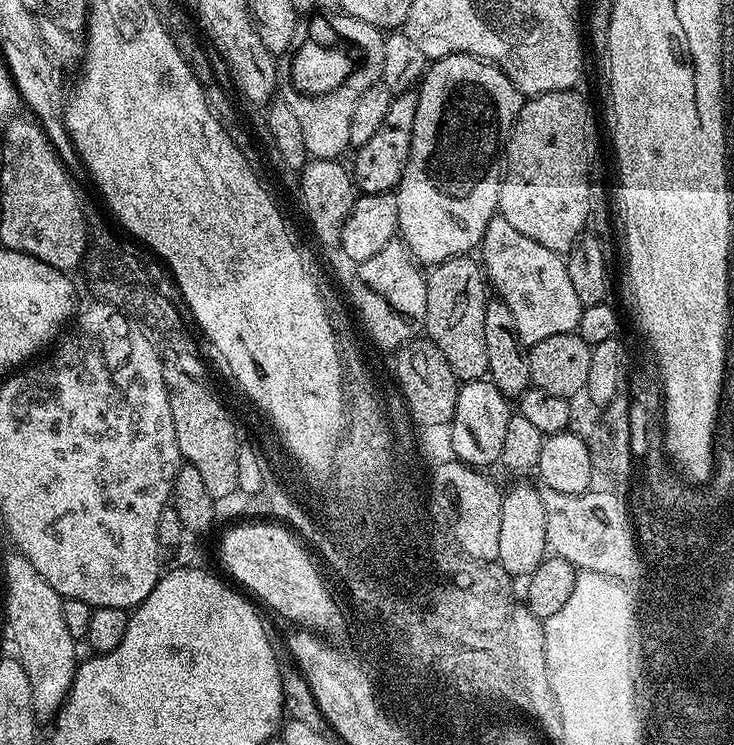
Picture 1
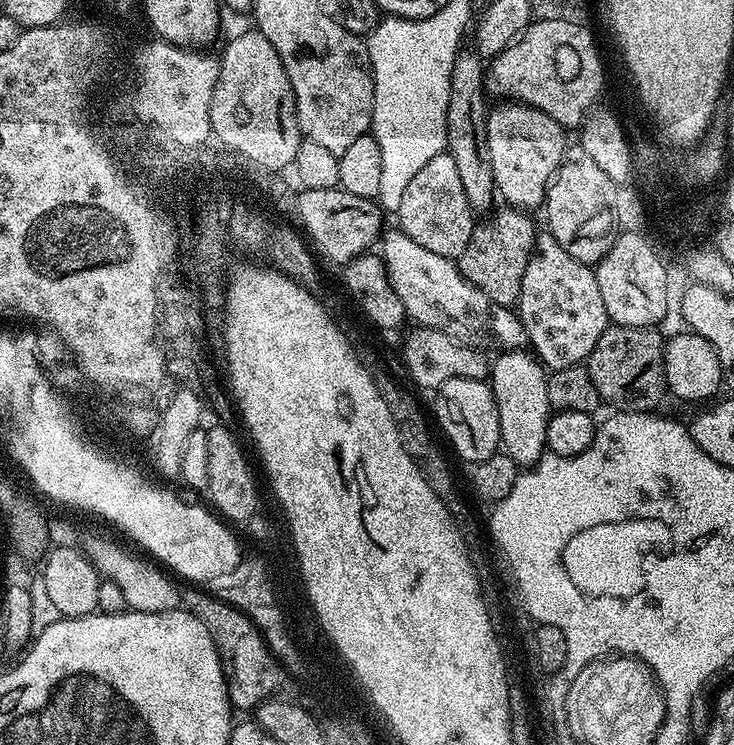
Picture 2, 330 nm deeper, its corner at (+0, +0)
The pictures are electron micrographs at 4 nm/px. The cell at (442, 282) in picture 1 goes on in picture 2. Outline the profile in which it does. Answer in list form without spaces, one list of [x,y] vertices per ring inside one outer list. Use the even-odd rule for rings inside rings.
[[[500,206],[487,217],[485,222],[477,223],[466,250],[458,258],[460,272],[482,294],[491,298],[493,304],[512,306],[519,301],[522,290],[522,274],[526,274],[528,259],[536,247],[538,229],[527,211],[511,206]]]

